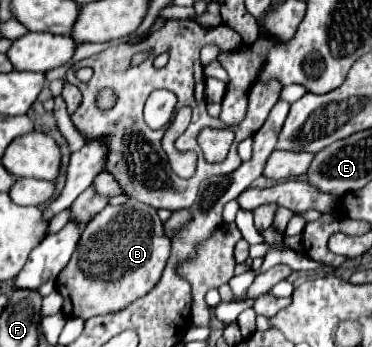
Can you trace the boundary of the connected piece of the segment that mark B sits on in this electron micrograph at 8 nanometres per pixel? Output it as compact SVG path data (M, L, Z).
M134 199L124 205L108 205L88 223L72 261L56 279L56 289L64 297L64 315L90 319L128 307L156 285L168 255L170 239L156 209Z

